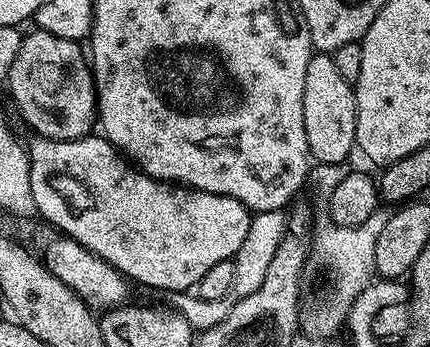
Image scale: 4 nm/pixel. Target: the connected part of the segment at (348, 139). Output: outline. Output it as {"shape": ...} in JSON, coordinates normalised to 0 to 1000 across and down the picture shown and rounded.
{"shape":[[[730,156],[716,179],[716,213],[707,213],[707,386],[716,398],[723,452],[740,461],[749,478],[777,478],[793,461],[814,450],[814,435],[826,435],[828,418],[828,294],[823,291],[823,259],[816,242],[781,202],[781,179],[774,159]]]}

